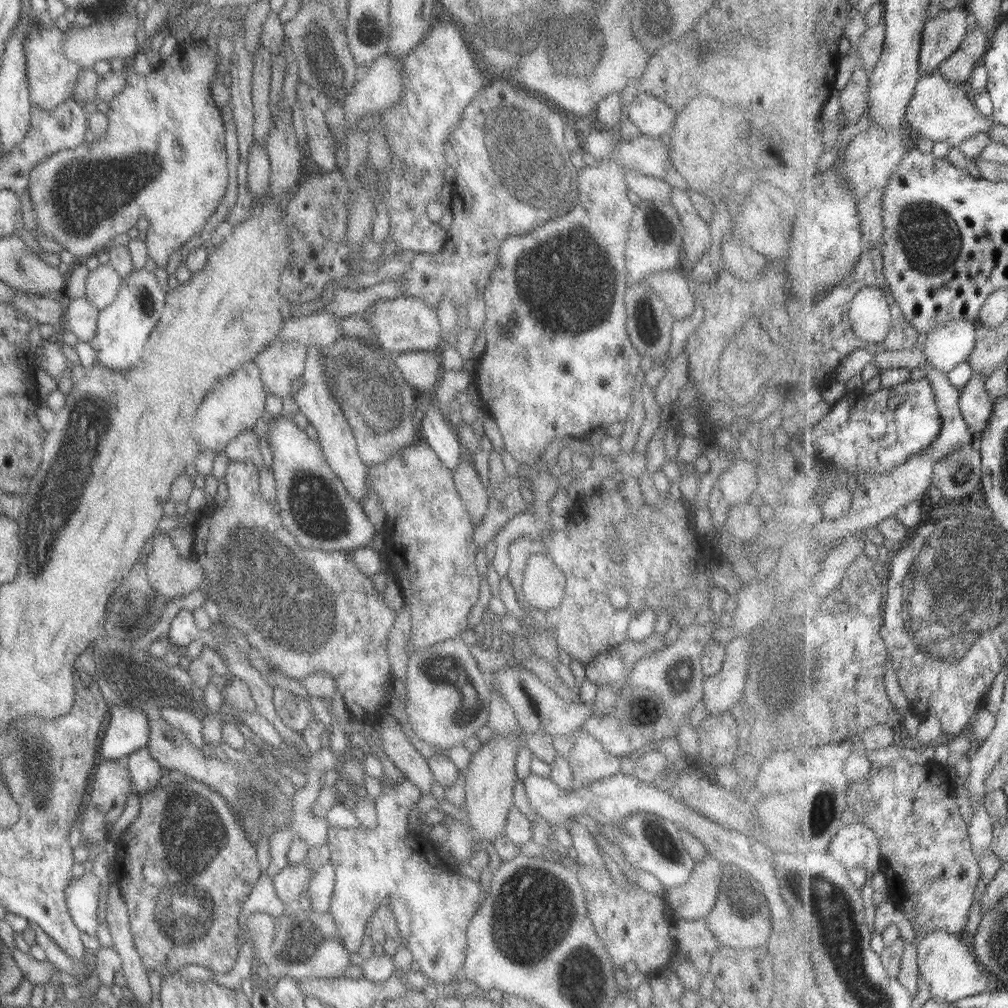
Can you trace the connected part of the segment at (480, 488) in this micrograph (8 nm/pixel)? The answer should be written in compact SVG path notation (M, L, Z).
M459 454L460 461L452 473L454 489L457 491L471 524L481 522L485 514L488 498L485 486L477 476L475 469Z

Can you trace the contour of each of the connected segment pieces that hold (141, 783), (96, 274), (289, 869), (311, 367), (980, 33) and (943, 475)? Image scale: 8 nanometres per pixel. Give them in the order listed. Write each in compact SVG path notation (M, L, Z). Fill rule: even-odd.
M146 747L127 755L123 761L133 792L138 796L144 796L158 786L158 780L162 776L161 767L149 756Z
M107 262L87 273L84 282L84 299L98 312L113 302L119 289L120 276Z
M304 861L288 863L272 877L272 885L277 898L294 910L299 897L308 886L309 871Z
M307 346L304 367L299 379L299 389L295 395L291 395L298 411L305 416L307 422L315 428L316 442L319 444L324 461L328 464L335 478L344 486L351 500L362 504L365 492L369 487L368 467L366 467L356 453L356 445L352 438L350 428L340 411L339 405L333 398L324 380L322 367L323 348L319 346Z
M969 14L970 28L966 40L959 47L958 52L952 54L937 68L937 73L943 78L959 85L966 85L977 64L981 63L984 54L990 46L991 33L978 26L974 14Z
M962 446L949 456L944 456L943 460L938 460L934 466L934 476L932 477L935 487L940 489L942 493L943 504L955 503L955 500L966 500L973 498L977 486L982 484L982 454L977 448L970 451L969 448Z

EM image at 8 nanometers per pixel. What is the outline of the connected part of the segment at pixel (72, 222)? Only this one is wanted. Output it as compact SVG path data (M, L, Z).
M208 34L205 42L202 44L197 44L193 41L191 41L189 45L177 43L177 47L173 53L164 61L161 60L145 77L143 75L137 75L132 68L124 68L124 87L122 91L106 102L108 108L107 112L104 113L107 119L105 134L95 137L94 141L91 142L91 146L85 146L85 144L82 143L73 149L55 152L55 154L51 154L45 161L39 162L37 166L31 168L28 176L28 190L33 219L35 219L35 225L37 225L36 235L52 238L65 252L69 252L71 256L74 256L81 262L84 258L106 249L117 235L125 234L129 229L135 227L136 220L139 217L144 217L149 224L145 231L146 240L144 244L146 245L146 256L149 260L153 260L157 267L165 267L169 256L173 254L174 250L180 250L189 239L193 238L193 236L200 235L200 231L203 229L207 219L209 219L215 211L227 187L228 172L226 169L226 153L224 150L223 123L220 117L220 110L214 105L210 91L210 82L213 80L216 70L216 39L217 35Z

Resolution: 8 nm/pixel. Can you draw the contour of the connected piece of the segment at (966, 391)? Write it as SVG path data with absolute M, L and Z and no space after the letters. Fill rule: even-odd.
M982 372L974 374L967 386L962 388L959 399L959 408L971 432L979 436L989 426L996 399L985 390L986 380L987 376L982 376Z

